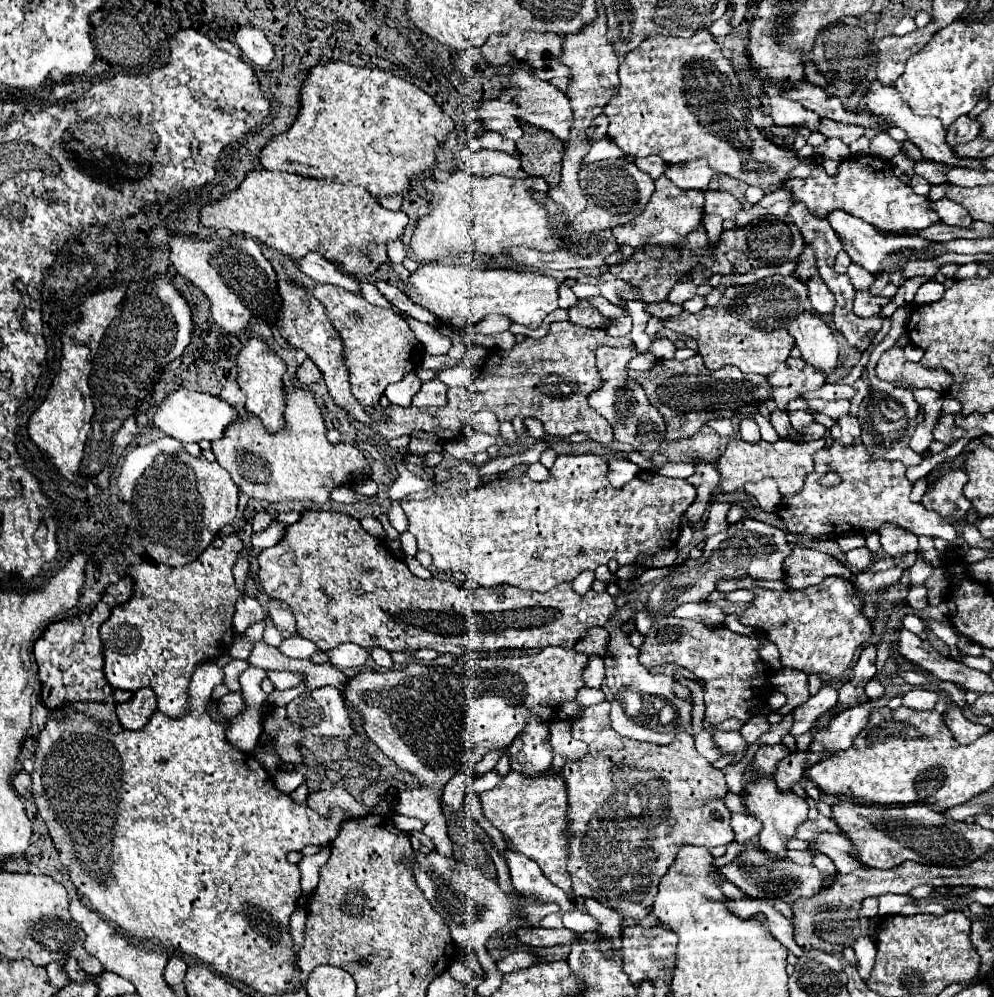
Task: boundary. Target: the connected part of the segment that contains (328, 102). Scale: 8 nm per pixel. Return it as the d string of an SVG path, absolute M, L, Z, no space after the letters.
M327 62L309 68L299 88L301 108L287 132L275 134L259 154L265 170L285 170L309 178L333 178L337 182L353 182L373 196L407 194L411 180L431 176L435 164L435 148L445 144L445 136L453 130L453 120L435 104L435 100L417 86L393 76L391 72L361 68L345 62Z

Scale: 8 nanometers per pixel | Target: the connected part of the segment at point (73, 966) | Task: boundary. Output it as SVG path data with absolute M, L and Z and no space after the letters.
M69 958L69 960L65 962L65 968L67 968L67 974L69 974L69 978L71 978L71 980L89 980L89 976L87 976L87 974L83 974L81 966L77 964L77 960Z

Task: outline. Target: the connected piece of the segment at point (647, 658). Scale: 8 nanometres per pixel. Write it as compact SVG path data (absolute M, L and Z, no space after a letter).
M667 616L663 620L657 620L651 626L649 634L645 636L645 640L639 648L639 662L645 668L655 668L655 666L661 666L661 664L677 664L677 666L691 670L697 678L705 680L707 682L707 686L705 686L707 710L705 710L705 720L703 720L705 726L721 724L727 718L737 718L737 720L747 722L751 718L749 710L751 708L763 708L767 696L773 692L773 686L769 682L769 670L759 658L761 638L763 638L763 634L749 638L749 636L741 636L741 634L727 630L725 626L717 628L717 630L709 630L701 622L695 622L695 620L681 620L681 618Z

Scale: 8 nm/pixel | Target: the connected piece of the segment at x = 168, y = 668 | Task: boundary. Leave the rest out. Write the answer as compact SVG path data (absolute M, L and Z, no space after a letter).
M219 532L207 550L185 566L167 566L141 562L127 566L127 576L133 580L133 596L113 608L109 620L101 626L101 642L105 648L105 678L111 686L135 693L139 688L153 688L157 696L157 709L171 718L179 718L189 710L189 682L193 670L203 664L207 658L217 660L223 654L229 654L233 644L233 612L235 602L241 596L235 578L233 566L239 560L243 542L237 534Z

